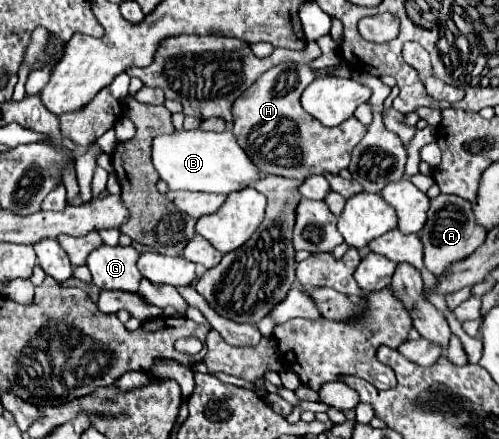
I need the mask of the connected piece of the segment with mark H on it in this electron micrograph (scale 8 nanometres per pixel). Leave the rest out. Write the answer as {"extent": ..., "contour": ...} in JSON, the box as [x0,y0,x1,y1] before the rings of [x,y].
{"extent":[233,64,367,180],"contour":[[[279,64],[267,70],[233,104],[233,134],[261,172],[303,180],[313,174],[339,174],[349,166],[351,150],[365,136],[367,126],[349,118],[341,126],[325,128],[307,114],[299,98],[315,78],[317,74],[309,64]]]}

